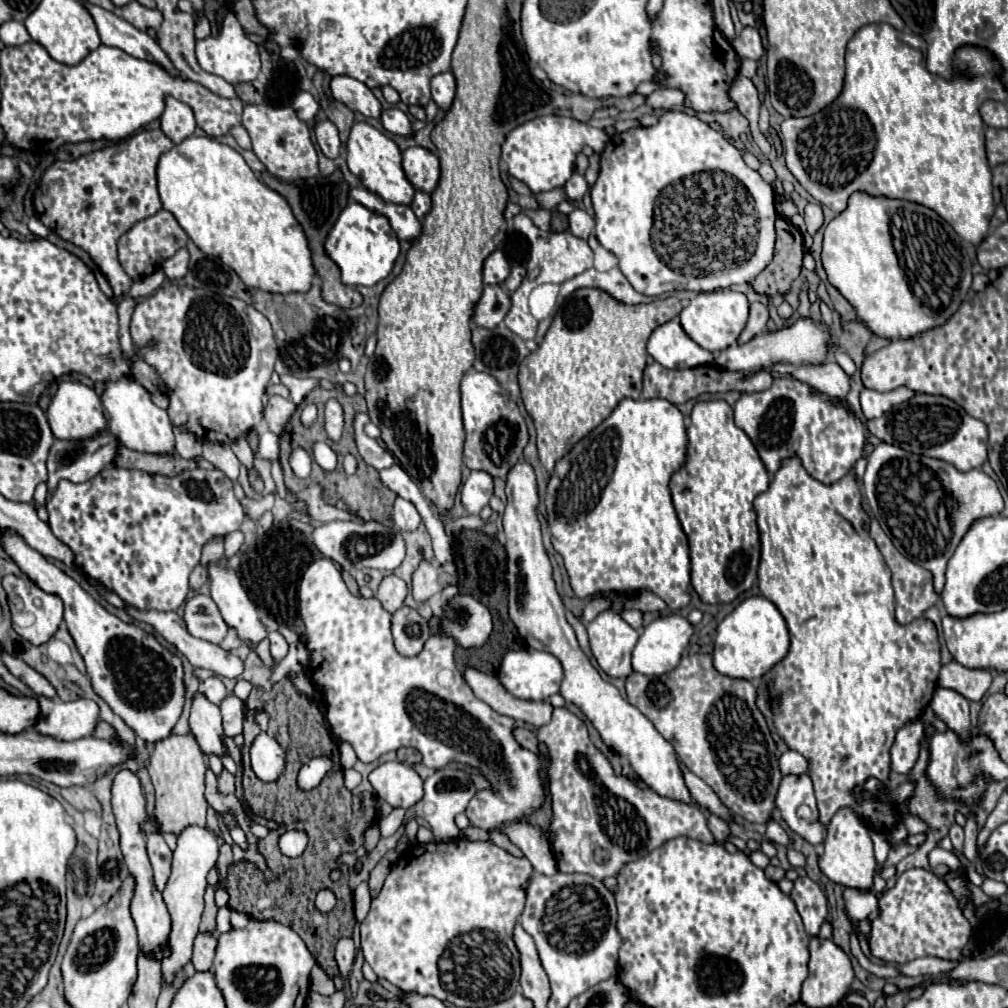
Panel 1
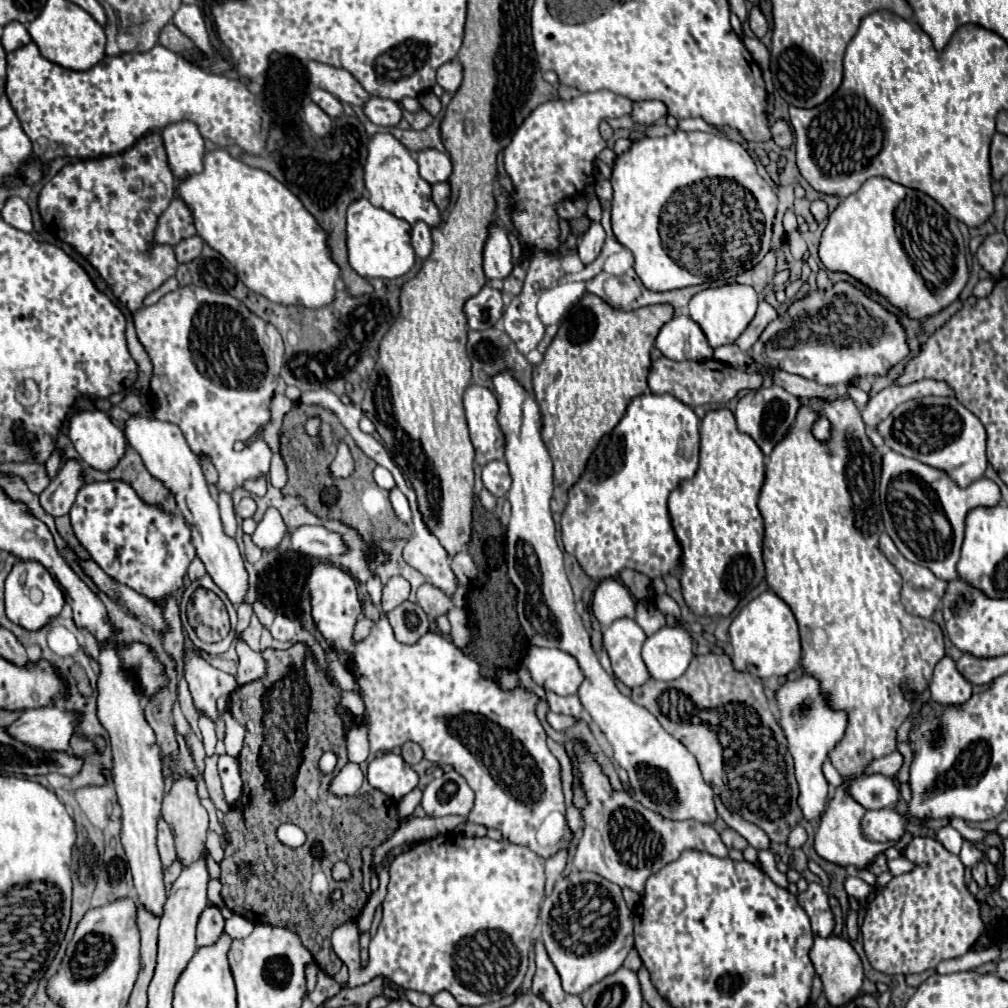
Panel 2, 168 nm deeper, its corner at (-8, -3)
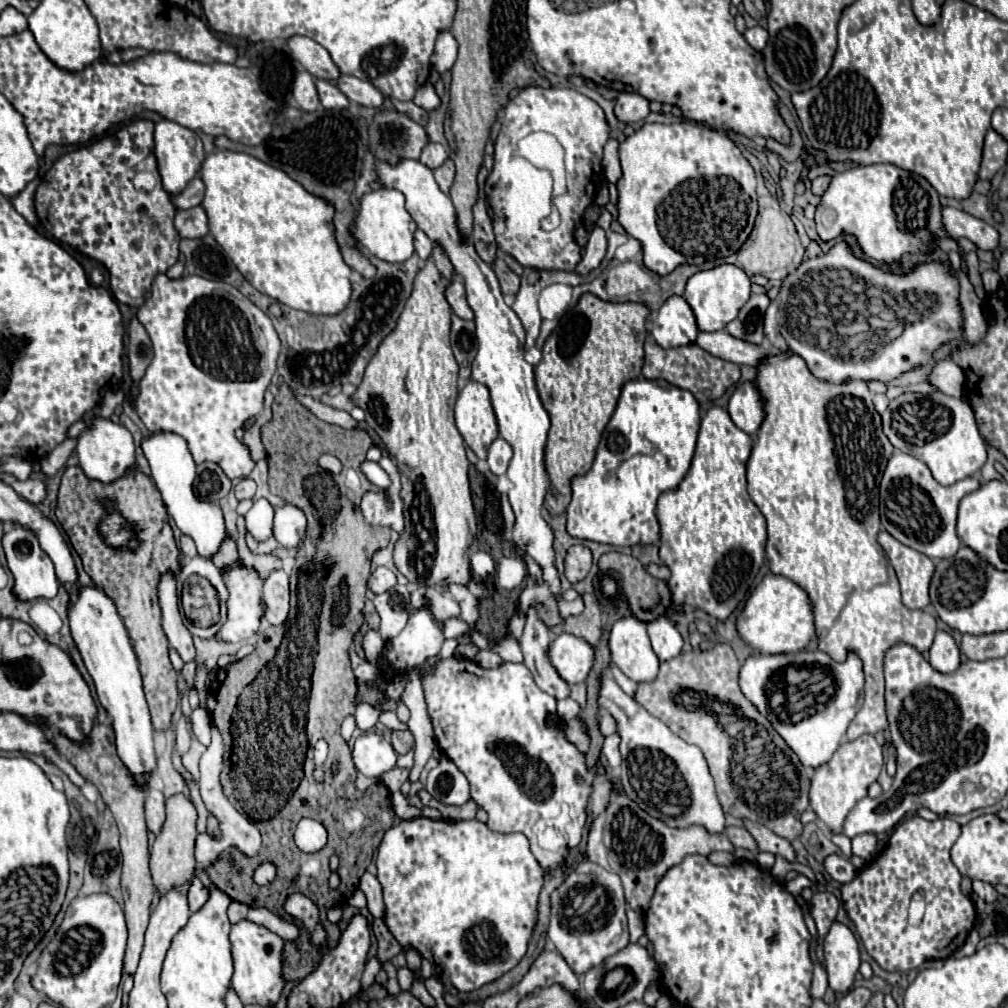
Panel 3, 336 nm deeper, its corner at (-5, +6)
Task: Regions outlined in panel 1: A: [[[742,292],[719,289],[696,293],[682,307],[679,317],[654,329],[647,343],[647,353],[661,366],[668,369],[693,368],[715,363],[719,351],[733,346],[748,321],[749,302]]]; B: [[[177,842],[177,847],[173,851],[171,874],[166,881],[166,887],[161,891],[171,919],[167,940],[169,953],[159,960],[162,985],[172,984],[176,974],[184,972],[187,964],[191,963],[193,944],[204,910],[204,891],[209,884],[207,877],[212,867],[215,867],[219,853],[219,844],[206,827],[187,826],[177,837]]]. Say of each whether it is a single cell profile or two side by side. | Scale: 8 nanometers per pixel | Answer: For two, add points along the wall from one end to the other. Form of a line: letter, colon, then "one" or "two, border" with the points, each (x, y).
A: two, border (679, 317), (681, 327), (698, 344), (715, 354)
B: one

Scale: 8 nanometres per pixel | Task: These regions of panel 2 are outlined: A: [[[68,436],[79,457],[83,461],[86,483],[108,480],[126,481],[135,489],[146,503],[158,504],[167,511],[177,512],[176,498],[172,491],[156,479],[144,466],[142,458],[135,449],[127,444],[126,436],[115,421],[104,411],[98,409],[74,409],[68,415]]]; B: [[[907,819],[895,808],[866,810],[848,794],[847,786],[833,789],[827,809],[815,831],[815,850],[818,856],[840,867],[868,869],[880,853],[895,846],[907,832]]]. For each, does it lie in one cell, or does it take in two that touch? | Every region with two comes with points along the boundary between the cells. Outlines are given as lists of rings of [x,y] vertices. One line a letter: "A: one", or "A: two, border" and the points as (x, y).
A: two, border (127, 444), (123, 455), (107, 470), (99, 470), (85, 463), (83, 464)
B: two, border (867, 810), (860, 822), (863, 834), (870, 840), (894, 842)

